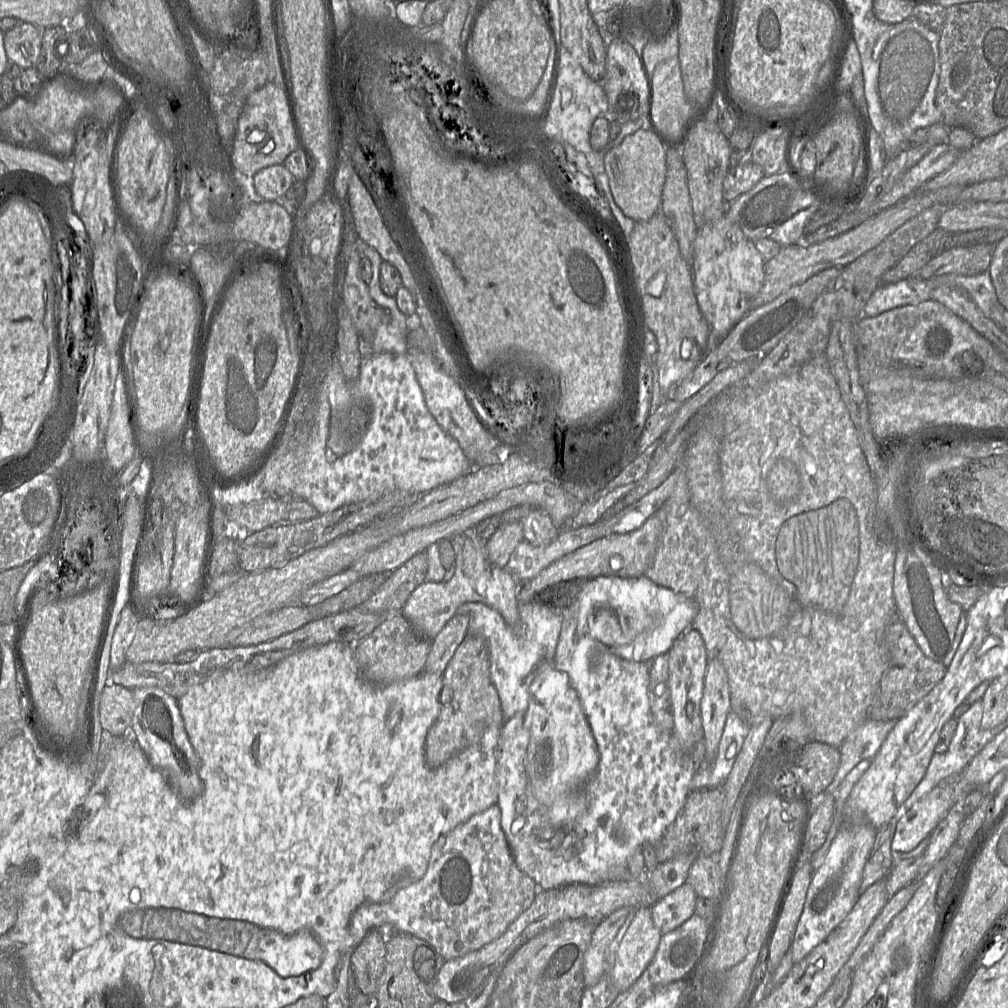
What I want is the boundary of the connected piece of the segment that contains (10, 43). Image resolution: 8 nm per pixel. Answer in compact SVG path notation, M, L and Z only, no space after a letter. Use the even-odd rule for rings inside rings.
M21 22L14 28L4 33L3 43L7 59L15 62L22 70L35 67L40 56L42 30L39 27L27 23Z

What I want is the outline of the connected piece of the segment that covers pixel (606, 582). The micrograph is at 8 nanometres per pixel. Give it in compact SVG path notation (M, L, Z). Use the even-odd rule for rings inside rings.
M601 576L573 582L577 582L577 594L572 602L577 634L589 635L629 661L650 662L668 653L674 642L692 628L699 610L691 599L658 586L645 576ZM600 607L609 607L617 613L617 617L602 615L602 620L597 623L595 612Z

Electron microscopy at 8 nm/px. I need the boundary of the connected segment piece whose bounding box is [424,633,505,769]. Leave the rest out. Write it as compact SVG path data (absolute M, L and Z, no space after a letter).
M468 633L456 649L442 675L439 702L439 714L428 730L424 745L425 762L431 769L441 767L453 756L478 742L488 727L503 726L505 722L501 702L490 677L488 647L482 637Z

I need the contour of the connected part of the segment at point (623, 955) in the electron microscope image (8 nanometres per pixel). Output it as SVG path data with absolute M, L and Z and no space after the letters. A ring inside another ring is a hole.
M651 907L634 908L634 919L615 954L611 977L620 992L629 989L652 961L662 933L654 925Z

